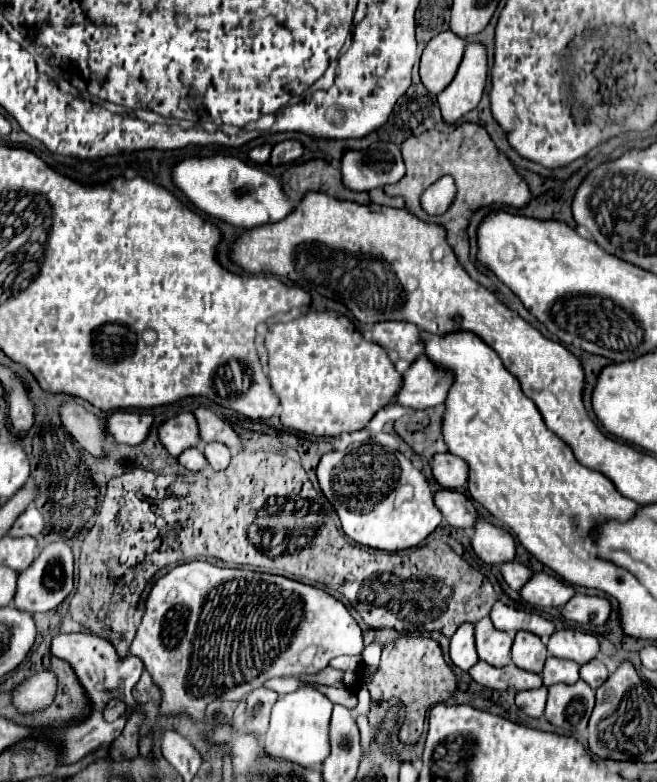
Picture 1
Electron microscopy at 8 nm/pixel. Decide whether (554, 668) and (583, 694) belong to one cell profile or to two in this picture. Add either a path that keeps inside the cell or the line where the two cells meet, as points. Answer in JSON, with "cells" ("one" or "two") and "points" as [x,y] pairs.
{"cells":"two","points":[[548,688],[552,687],[553,685],[556,685],[557,683],[562,683],[565,685],[574,685],[577,681],[579,681],[580,678]]}

